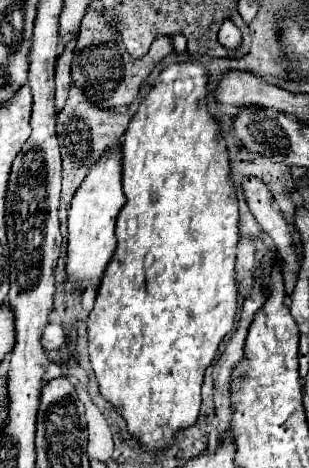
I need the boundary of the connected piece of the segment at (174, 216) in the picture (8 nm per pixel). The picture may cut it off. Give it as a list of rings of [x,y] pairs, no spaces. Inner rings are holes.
[[[192,59],[192,61],[172,63],[172,65],[164,67],[162,73],[156,77],[148,95],[142,99],[134,119],[130,121],[130,125],[124,133],[122,157],[120,157],[118,147],[110,149],[108,155],[100,157],[100,161],[96,165],[92,165],[92,169],[84,177],[84,183],[80,183],[80,189],[76,189],[76,193],[72,197],[70,211],[68,211],[68,255],[66,255],[68,281],[66,281],[64,289],[72,291],[76,287],[88,287],[92,281],[98,283],[102,279],[94,309],[88,317],[90,363],[92,363],[92,369],[94,369],[96,379],[100,383],[102,397],[106,401],[110,401],[116,407],[116,411],[126,419],[128,431],[134,437],[138,437],[138,441],[144,449],[168,447],[178,429],[184,429],[184,427],[190,427],[190,425],[196,423],[198,411],[200,411],[200,387],[202,387],[204,371],[212,363],[220,341],[232,329],[234,317],[236,317],[236,307],[238,307],[238,287],[236,287],[238,197],[236,197],[236,185],[230,179],[230,159],[228,159],[226,143],[222,139],[220,123],[206,109],[206,97],[208,97],[208,71],[204,69],[204,65],[200,61]],[[114,223],[116,223],[116,239],[118,239],[116,251],[114,251]]]

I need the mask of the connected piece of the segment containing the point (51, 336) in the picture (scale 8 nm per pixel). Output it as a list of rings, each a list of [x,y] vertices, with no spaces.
[[[46,325],[44,329],[44,337],[42,337],[42,345],[46,349],[60,349],[64,345],[66,337],[64,337],[64,329],[60,325]]]

